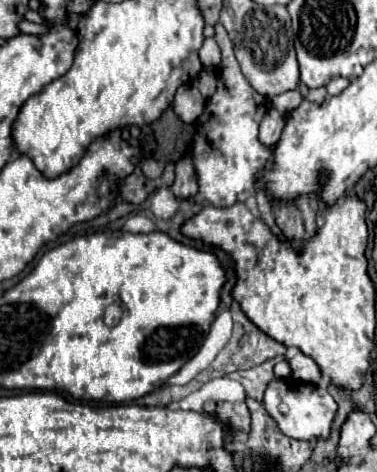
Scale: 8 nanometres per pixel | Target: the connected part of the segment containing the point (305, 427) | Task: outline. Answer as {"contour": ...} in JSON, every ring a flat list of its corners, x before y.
{"contour":[[274,379,268,383,268,389,264,391,264,409,270,413,278,429,292,437,292,439,316,439,316,437,328,437,334,413,338,409,332,395,326,391,324,385,304,383,298,379]]}

